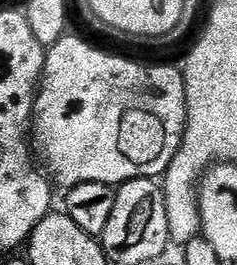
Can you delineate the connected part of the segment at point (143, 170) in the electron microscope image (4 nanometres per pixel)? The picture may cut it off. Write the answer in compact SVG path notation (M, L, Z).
M65 34L60 41L47 49L44 57L44 74L40 78L40 86L36 93L36 107L32 118L32 132L34 133L34 144L39 155L44 155L43 163L48 163L47 171L54 177L57 185L75 186L86 182L102 182L119 186L127 180L138 178L163 177L164 171L170 166L174 154L178 154L180 143L186 130L188 121L188 107L186 106L186 90L184 89L184 73L179 67L171 68L168 64L139 64L136 60L127 60L124 56L111 56L92 44L87 44L80 36Z

